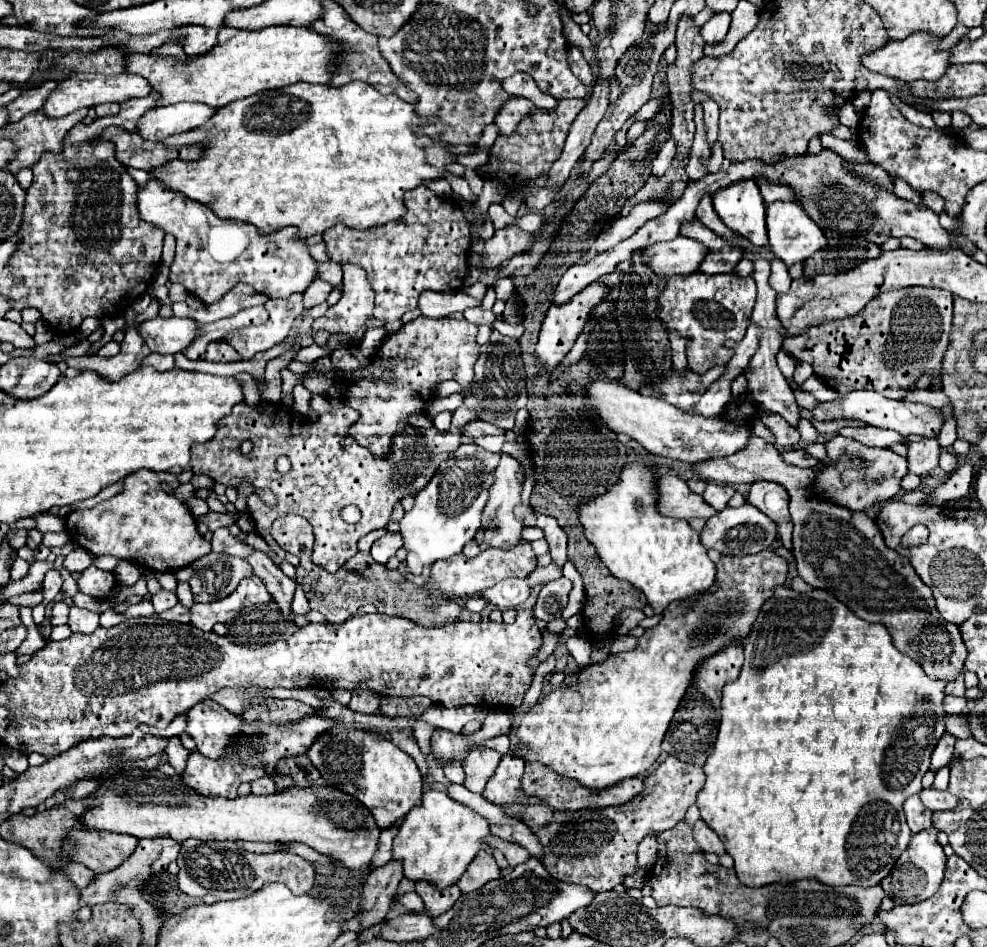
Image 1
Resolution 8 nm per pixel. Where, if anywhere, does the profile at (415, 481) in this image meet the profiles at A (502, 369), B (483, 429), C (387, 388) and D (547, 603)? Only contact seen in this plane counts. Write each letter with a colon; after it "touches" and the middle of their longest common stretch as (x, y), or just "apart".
A: touches (472, 408)
B: touches (467, 423)
C: touches (357, 441)
D: apart

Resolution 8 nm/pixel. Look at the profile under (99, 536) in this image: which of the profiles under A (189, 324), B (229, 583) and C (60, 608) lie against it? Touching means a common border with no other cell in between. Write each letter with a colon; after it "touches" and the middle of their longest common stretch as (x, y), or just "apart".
A: apart
B: touches (201, 556)
C: apart

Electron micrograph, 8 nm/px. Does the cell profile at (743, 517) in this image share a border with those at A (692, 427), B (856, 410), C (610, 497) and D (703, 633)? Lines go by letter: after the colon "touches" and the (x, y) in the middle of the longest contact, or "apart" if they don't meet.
A: apart
B: apart
C: touches (701, 543)
D: touches (748, 554)

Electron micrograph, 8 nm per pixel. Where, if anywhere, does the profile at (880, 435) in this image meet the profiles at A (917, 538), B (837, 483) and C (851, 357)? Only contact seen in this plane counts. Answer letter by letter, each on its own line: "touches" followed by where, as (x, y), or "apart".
A: apart
B: touches (861, 442)
C: apart

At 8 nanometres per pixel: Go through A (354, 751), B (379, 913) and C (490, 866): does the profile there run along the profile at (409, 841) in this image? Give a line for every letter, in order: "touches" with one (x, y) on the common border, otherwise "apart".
A: touches (413, 807)
B: touches (402, 864)
C: touches (471, 861)

